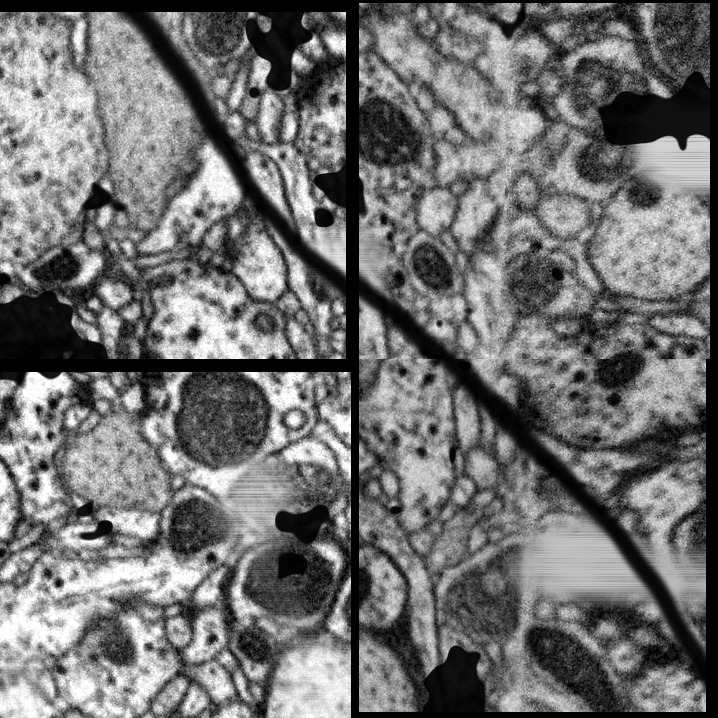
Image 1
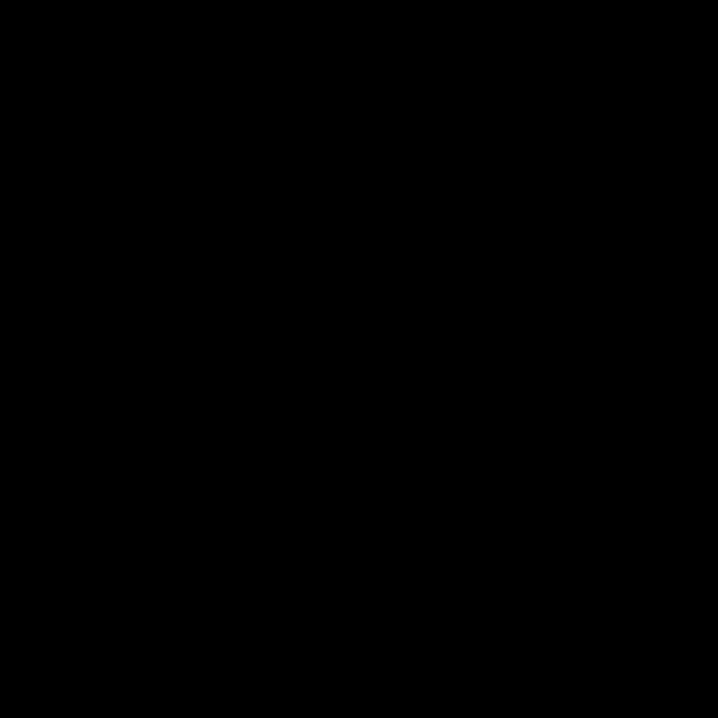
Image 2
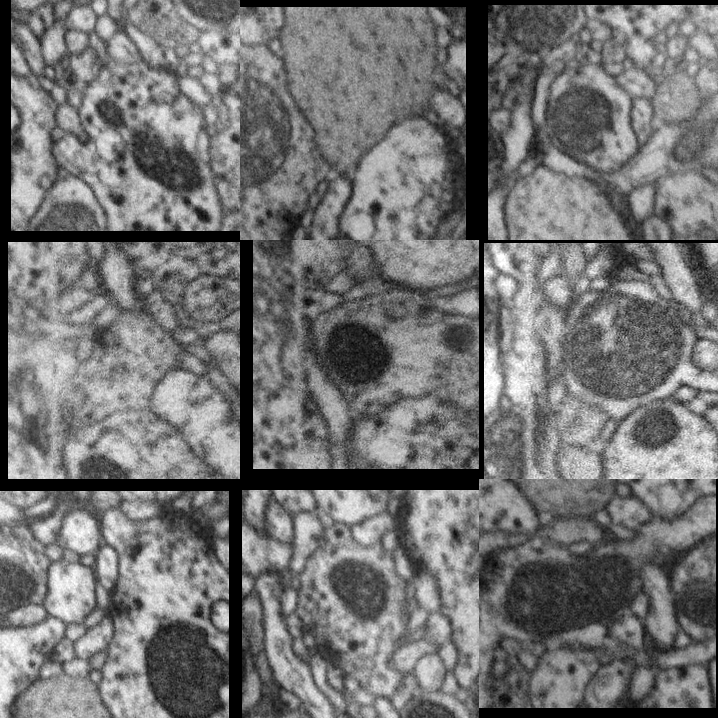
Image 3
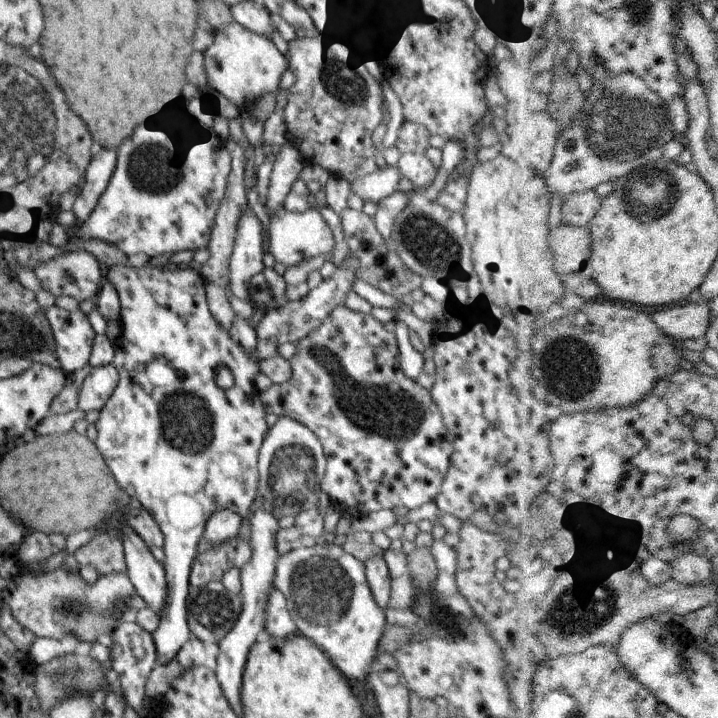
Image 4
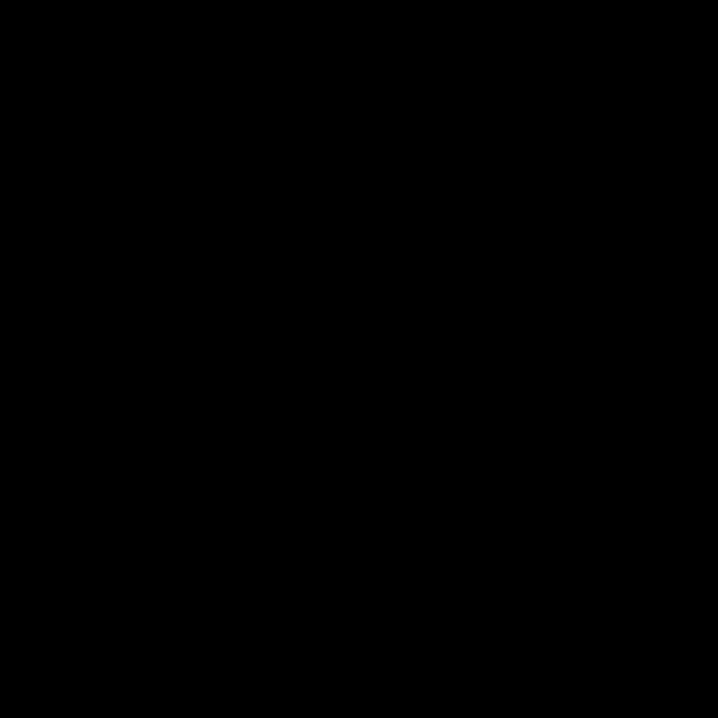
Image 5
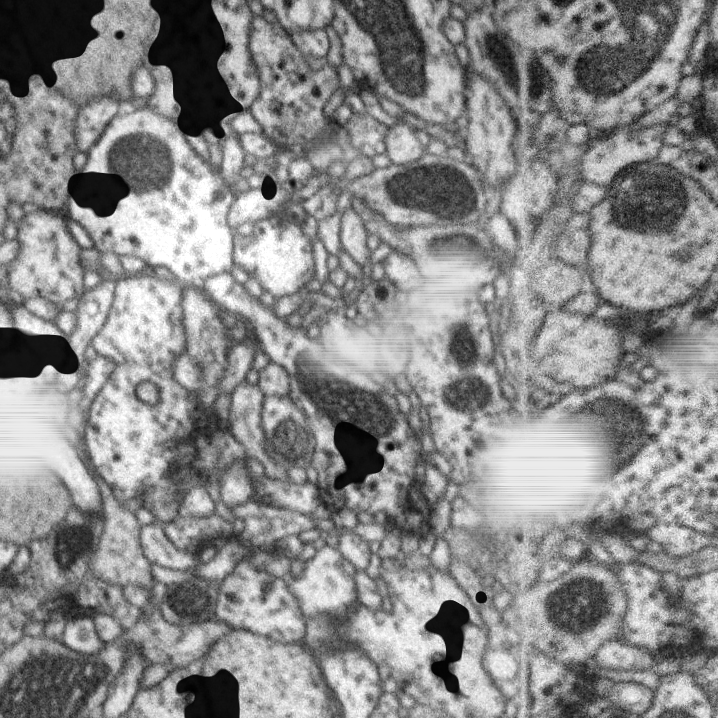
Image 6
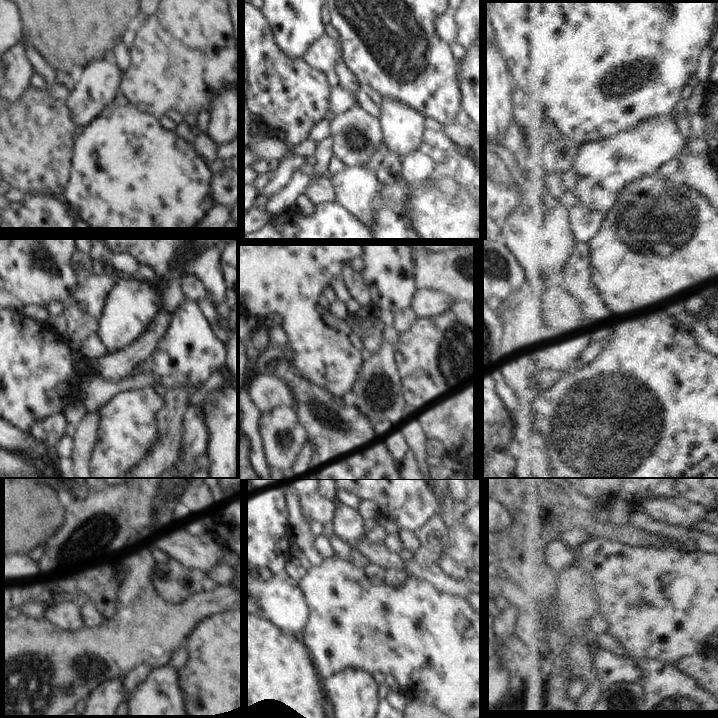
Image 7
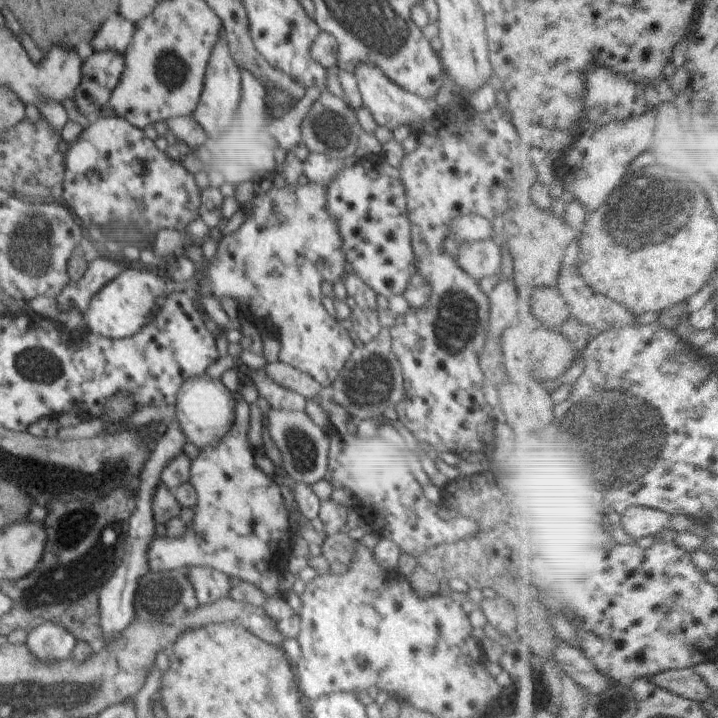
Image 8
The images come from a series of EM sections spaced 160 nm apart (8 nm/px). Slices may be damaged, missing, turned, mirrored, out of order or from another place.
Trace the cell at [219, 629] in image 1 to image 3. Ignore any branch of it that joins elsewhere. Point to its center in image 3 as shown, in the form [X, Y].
[610, 688]

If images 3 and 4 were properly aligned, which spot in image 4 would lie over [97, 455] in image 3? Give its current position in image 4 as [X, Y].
[568, 692]

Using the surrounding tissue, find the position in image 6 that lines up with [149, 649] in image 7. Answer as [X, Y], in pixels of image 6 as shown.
[149, 666]

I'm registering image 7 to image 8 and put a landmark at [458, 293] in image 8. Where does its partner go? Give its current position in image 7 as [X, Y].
[457, 313]

